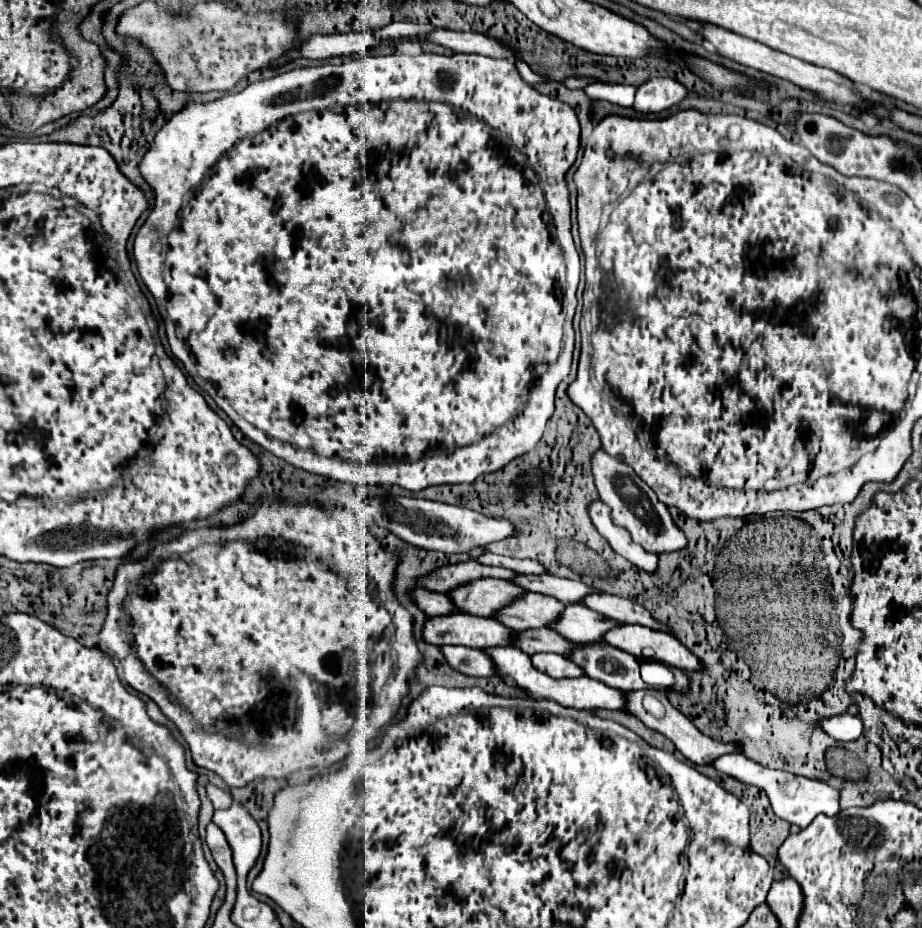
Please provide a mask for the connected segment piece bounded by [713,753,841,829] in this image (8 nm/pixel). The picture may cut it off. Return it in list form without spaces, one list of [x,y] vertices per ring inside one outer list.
[[[735,753],[735,755],[723,755],[721,759],[717,759],[713,763],[713,767],[721,773],[727,773],[747,785],[757,785],[759,789],[763,789],[767,793],[767,797],[773,803],[773,811],[777,817],[789,821],[791,825],[797,825],[799,829],[805,829],[817,815],[839,815],[841,807],[839,807],[839,789],[829,787],[825,781],[817,781],[817,779],[807,779],[807,777],[799,777],[787,771],[773,771],[767,767],[761,767],[759,763],[747,759],[743,753]]]

